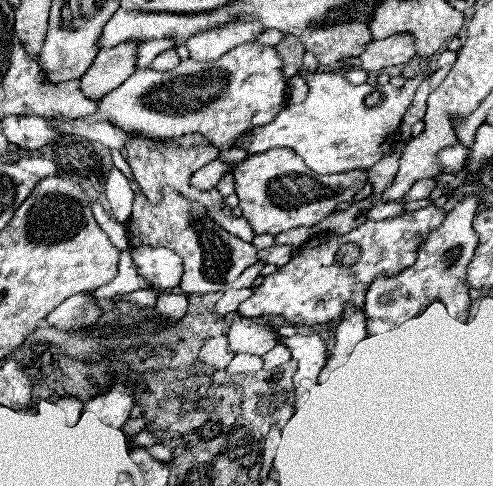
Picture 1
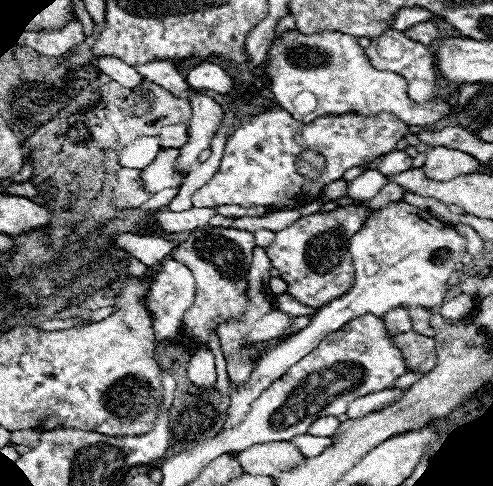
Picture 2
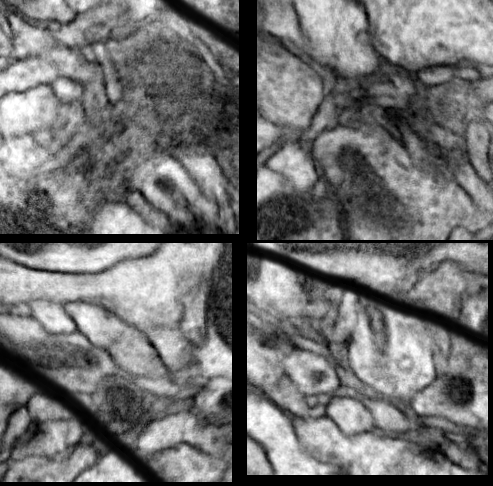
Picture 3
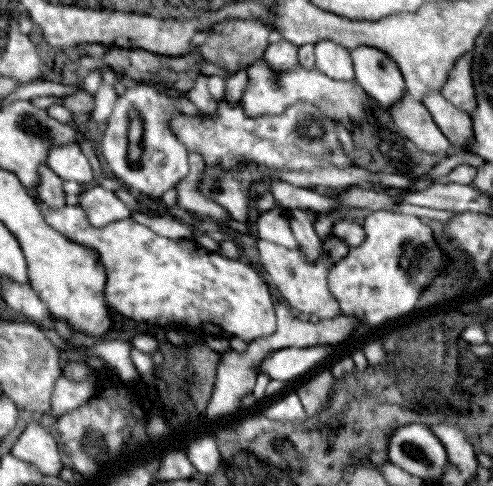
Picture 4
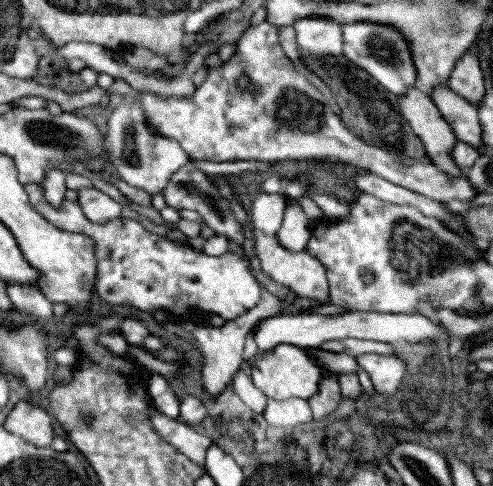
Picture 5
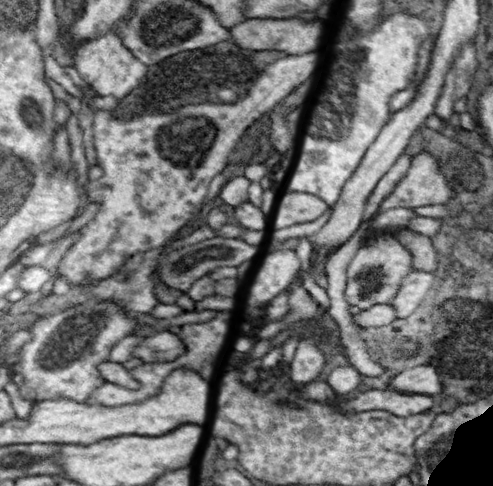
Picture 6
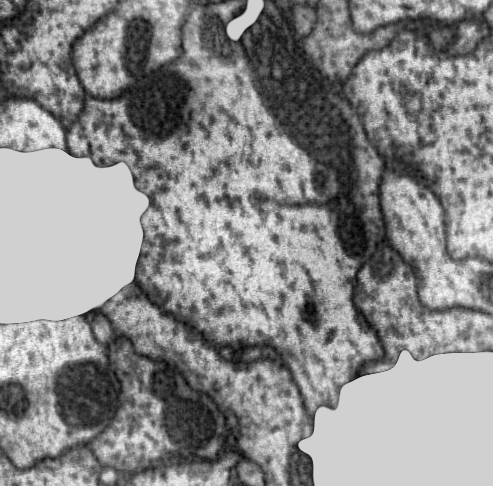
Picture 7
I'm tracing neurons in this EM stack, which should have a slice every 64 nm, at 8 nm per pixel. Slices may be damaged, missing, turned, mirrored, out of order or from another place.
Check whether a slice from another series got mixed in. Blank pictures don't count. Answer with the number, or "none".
7

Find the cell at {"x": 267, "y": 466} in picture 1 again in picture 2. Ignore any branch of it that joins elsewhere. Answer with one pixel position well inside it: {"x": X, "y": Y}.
{"x": 126, "y": 77}

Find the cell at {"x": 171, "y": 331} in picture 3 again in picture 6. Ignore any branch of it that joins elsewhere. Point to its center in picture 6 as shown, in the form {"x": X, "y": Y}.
{"x": 282, "y": 3}

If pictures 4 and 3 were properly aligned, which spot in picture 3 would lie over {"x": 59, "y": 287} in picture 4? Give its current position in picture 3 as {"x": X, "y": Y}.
{"x": 326, "y": 24}

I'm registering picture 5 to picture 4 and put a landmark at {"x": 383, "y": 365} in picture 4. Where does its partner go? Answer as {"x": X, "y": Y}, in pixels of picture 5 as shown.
{"x": 388, "y": 381}

